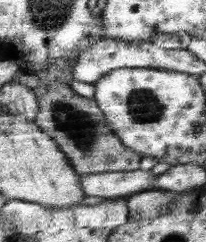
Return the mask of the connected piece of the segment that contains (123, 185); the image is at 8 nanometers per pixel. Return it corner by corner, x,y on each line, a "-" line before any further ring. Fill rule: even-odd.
151,170
135,172
105,172
81,176
81,186
89,197
103,197
107,200
129,198
155,189
157,176

